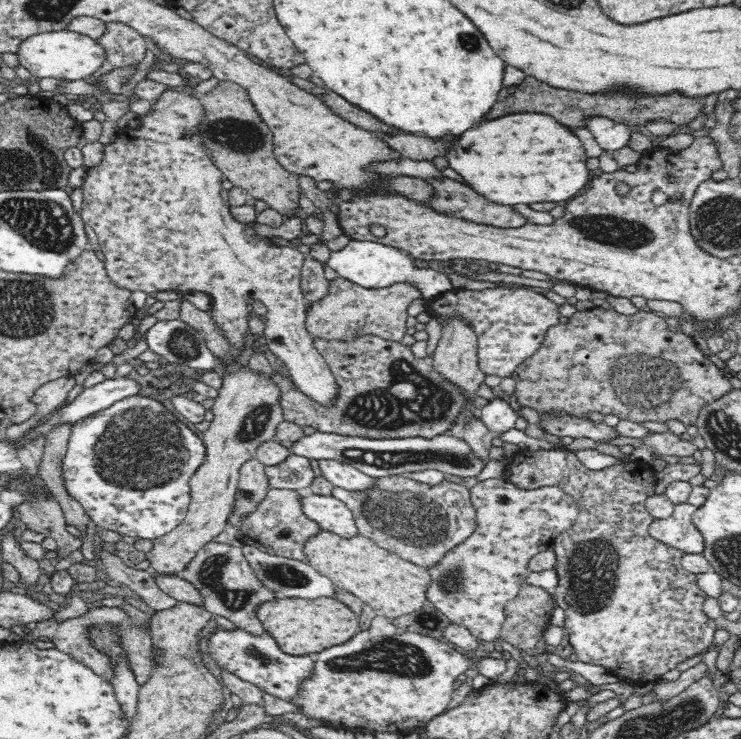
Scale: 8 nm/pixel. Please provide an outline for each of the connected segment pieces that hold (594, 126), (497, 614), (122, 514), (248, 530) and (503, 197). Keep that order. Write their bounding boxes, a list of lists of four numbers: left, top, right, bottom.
[[585,117,632,153],[427,476,579,642],[62,395,205,540],[237,487,322,561],[448,113,593,206]]

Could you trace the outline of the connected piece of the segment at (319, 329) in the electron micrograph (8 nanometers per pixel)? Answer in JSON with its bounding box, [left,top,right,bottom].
[306,278,422,342]

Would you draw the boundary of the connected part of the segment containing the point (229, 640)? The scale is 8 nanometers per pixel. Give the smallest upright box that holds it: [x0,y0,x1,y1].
[208,626,316,701]

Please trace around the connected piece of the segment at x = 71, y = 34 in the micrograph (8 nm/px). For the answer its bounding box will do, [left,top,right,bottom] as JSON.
[18,30,106,80]

